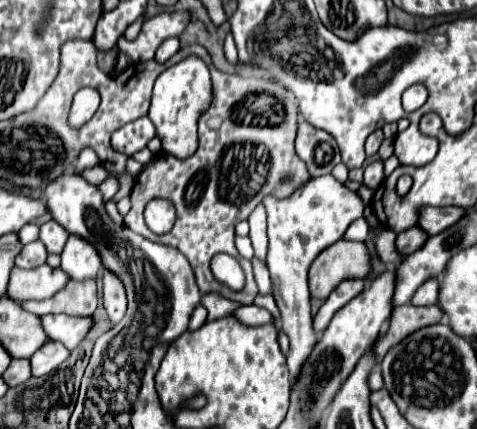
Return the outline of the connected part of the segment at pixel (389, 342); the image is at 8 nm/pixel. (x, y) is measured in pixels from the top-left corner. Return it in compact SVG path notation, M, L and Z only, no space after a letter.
M400 305L392 311L390 323L386 333L380 335L378 343L374 345L376 355L380 355L380 359L386 355L386 351L400 343L406 335L410 335L412 331L416 331L418 327L426 327L426 325L434 325L440 323L444 311L440 305L428 305L428 307L416 307L416 305Z

